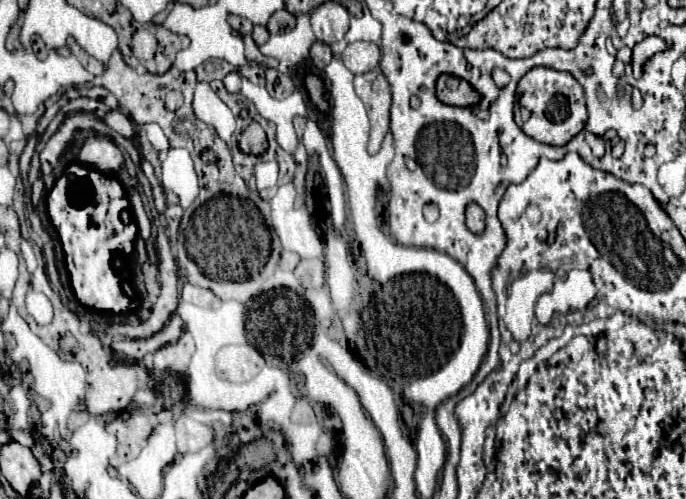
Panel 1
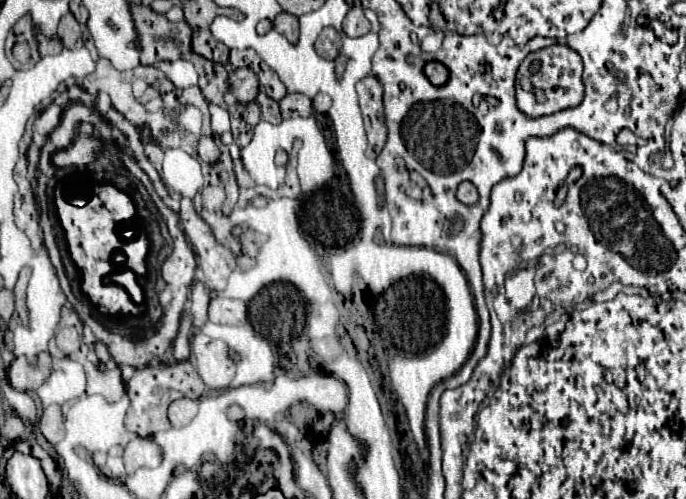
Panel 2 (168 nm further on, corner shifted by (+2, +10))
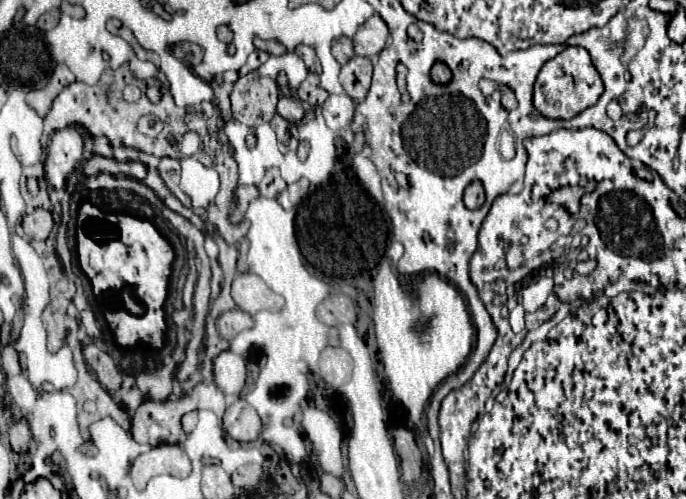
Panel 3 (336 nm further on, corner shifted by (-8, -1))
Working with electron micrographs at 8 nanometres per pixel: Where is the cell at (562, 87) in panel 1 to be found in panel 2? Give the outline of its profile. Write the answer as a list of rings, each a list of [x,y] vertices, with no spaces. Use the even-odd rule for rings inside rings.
[[[554,44],[550,48],[542,48],[542,50],[536,50],[536,52],[528,54],[524,58],[524,62],[520,64],[520,74],[518,76],[528,76],[528,80],[532,84],[532,90],[542,90],[544,96],[546,96],[546,102],[538,104],[538,102],[534,102],[532,90],[524,92],[518,84],[516,104],[518,104],[518,110],[524,112],[528,118],[550,116],[550,114],[556,114],[556,112],[562,112],[562,110],[568,110],[568,108],[576,108],[584,98],[582,58],[574,50],[570,50],[566,46],[560,46],[560,44]]]

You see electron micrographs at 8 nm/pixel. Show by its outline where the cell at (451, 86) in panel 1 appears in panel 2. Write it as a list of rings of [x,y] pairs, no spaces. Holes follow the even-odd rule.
[[[428,62],[428,64],[424,66],[424,72],[426,72],[428,80],[430,80],[434,86],[442,86],[442,84],[448,82],[448,70],[446,70],[446,66],[440,64],[440,62]]]

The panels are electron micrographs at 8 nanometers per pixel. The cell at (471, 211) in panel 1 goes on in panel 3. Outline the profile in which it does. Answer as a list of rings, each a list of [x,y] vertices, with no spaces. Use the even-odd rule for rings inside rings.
[[[472,181],[464,191],[464,205],[468,209],[476,209],[482,207],[482,203],[484,203],[484,187],[480,181]]]

